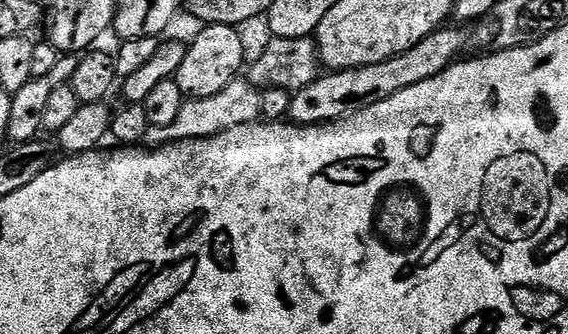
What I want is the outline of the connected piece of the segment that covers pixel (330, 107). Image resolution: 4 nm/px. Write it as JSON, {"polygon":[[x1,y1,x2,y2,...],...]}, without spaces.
{"polygon":[[450,23,420,39,416,47,387,61,372,63,368,67,323,72,315,81,308,83,308,87,291,96,289,120,295,125,326,125,330,121,341,121,343,117,350,117,356,111,364,111,364,107,372,107,376,103,384,103,384,99,392,99,392,95,396,95,396,91,404,91,404,87,412,87,416,83,424,83,424,79,440,75,449,65,459,60,465,54,462,52,466,48,469,50,471,45,471,30]]}

